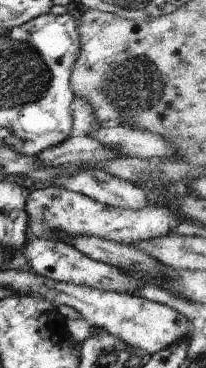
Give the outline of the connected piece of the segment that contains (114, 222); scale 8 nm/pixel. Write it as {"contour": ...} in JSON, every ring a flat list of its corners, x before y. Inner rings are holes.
{"contour":[[52,185,48,188,36,189,32,191,27,198,25,204,25,211,27,212,27,240,31,239,48,239,55,241,62,241,62,237,68,239,77,236,88,236,114,241,115,243,132,245,140,241,147,241,154,237,161,237,166,235,169,230,180,224,176,212,172,214,169,206,154,207,147,206,139,211,130,209,121,209,118,207,111,207,100,204,98,201,87,197,85,194,68,190,67,188]]}

